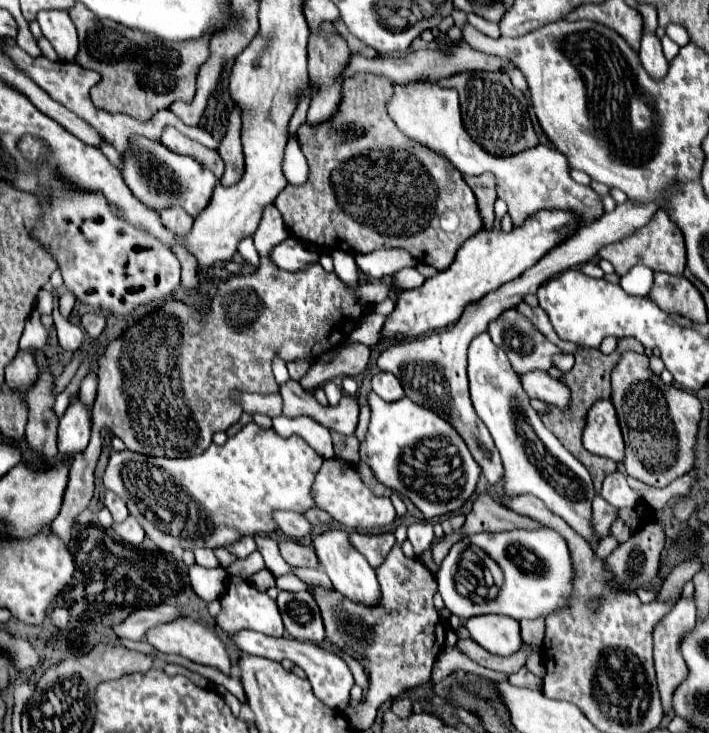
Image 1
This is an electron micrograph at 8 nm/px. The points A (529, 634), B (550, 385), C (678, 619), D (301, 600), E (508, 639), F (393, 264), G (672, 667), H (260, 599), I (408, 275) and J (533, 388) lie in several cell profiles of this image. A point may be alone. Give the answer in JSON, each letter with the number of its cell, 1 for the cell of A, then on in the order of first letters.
{"A":1,"B":2,"C":3,"D":4,"E":5,"F":6,"G":3,"H":7,"I":8,"J":2}

